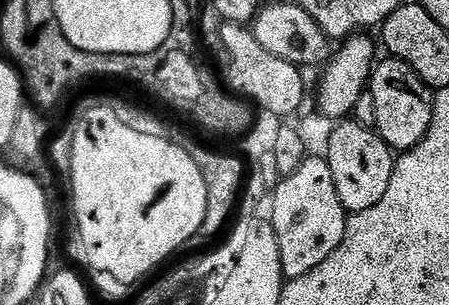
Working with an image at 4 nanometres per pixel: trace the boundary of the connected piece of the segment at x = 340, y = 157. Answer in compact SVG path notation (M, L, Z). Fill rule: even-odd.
M365 90L362 98L358 98L354 118L341 119L330 137L326 159L330 174L334 174L334 186L338 186L338 198L342 198L342 206L349 214L370 210L370 206L375 206L382 194L390 190L390 174L394 174L396 156L380 133L369 127L375 122L374 98L371 91ZM364 124L368 124L369 129Z

